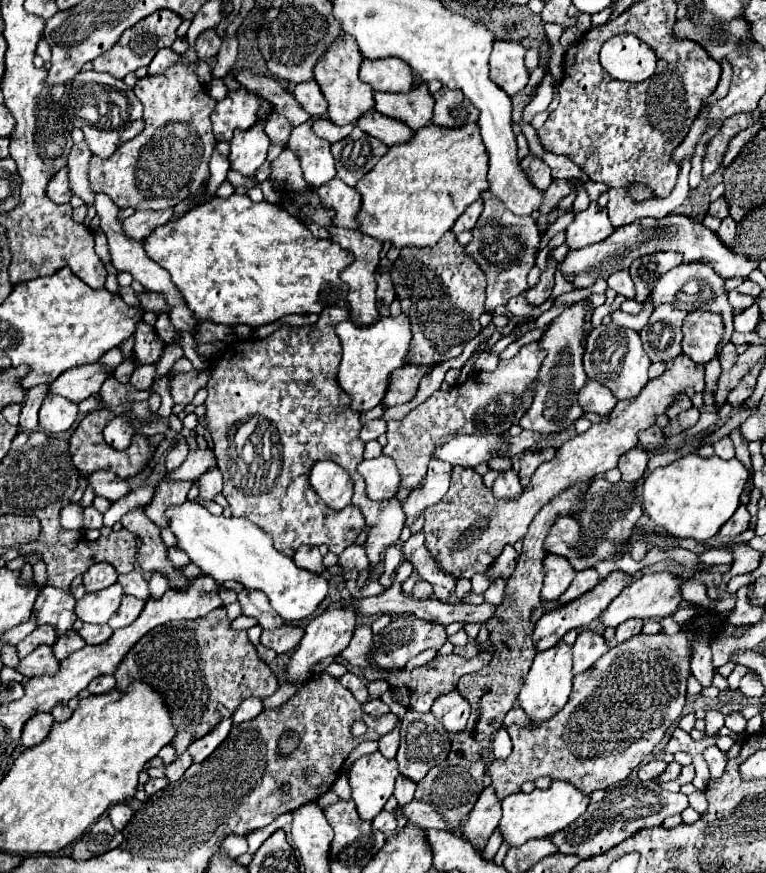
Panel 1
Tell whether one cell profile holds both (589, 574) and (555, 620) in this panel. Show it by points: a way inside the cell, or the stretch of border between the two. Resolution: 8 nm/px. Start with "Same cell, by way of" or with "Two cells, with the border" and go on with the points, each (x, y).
Two cells, with the border (562, 605), (571, 603), (573, 600), (578, 599), (578, 597), (585, 595), (588, 591), (592, 591), (592, 589), (594, 587), (597, 587), (603, 580)

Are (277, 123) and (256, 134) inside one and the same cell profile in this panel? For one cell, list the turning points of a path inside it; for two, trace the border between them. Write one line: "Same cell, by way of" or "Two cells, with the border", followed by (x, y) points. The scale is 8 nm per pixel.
Two cells, with the border (271, 145), (269, 136), (265, 133), (263, 126), (265, 125), (267, 118), (271, 115), (271, 112), (274, 109)

